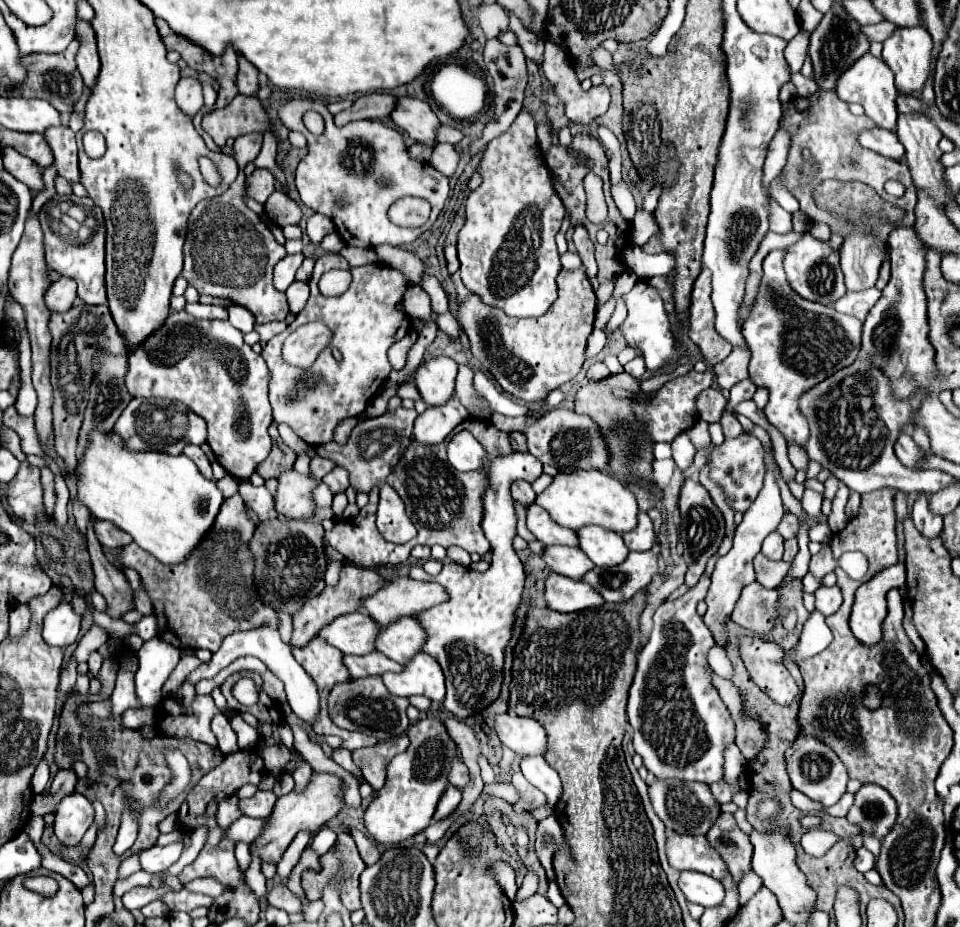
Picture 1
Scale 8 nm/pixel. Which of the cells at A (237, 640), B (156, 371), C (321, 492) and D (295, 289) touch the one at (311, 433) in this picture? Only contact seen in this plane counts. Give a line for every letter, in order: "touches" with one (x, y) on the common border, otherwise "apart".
A: apart
B: touches (268, 386)
C: apart
D: touches (306, 300)

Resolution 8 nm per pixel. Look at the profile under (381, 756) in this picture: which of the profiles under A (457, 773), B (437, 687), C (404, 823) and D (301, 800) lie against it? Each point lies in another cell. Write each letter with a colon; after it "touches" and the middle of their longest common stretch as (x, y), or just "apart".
A: apart
B: apart
C: touches (392, 758)
D: apart

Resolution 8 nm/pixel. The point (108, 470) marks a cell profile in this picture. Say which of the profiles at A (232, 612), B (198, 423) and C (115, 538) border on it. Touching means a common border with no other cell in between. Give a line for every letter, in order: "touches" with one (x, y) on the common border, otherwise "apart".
A: touches (190, 554)
B: touches (143, 450)
C: touches (118, 527)

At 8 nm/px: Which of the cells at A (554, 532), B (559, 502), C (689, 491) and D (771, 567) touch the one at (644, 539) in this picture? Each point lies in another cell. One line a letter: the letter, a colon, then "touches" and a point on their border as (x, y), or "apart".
A: apart
B: touches (636, 524)
C: apart
D: apart

